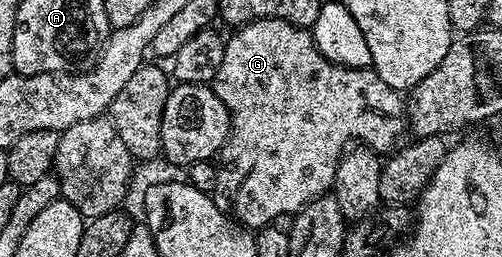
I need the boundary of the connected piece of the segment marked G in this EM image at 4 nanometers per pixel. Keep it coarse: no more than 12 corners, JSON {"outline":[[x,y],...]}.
{"outline":[[278,19],[233,30],[218,209],[259,229],[388,153],[404,98]]}

